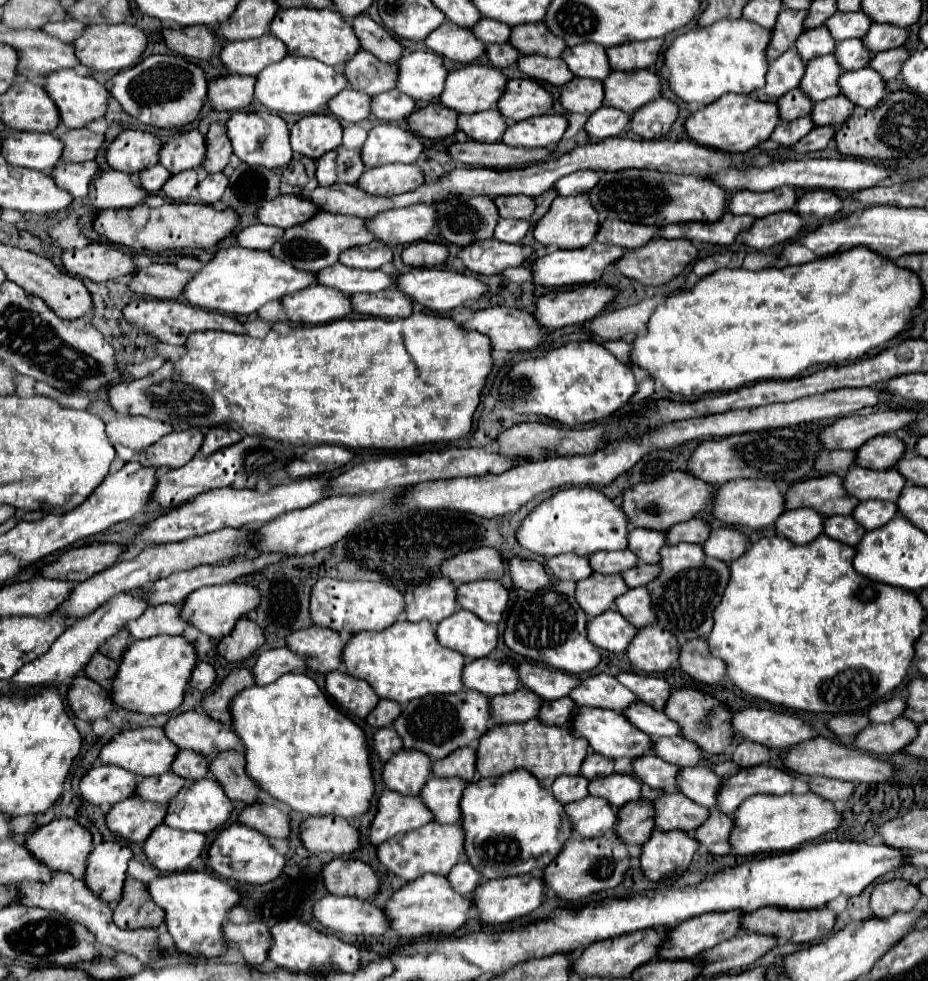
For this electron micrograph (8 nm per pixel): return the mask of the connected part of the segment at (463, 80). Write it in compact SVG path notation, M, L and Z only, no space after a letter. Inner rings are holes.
M467 64L447 76L441 104L459 114L477 114L497 106L505 86L507 76L501 70L485 64Z

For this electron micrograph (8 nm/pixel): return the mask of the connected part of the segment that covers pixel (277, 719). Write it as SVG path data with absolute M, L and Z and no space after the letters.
M291 672L269 686L251 686L243 690L233 698L231 714L235 732L247 748L247 774L261 790L305 816L333 814L357 818L369 810L375 794L375 780L367 736L359 724L331 704L309 674Z

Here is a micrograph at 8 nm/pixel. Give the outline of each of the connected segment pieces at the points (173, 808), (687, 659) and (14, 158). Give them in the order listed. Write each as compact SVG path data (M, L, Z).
M203 778L197 782L189 782L185 792L179 792L169 804L165 824L177 830L195 830L195 832L213 832L221 830L233 812L233 802L225 796L221 784L213 778Z
M703 638L689 640L681 648L679 666L685 674L689 674L693 680L703 684L717 684L725 678L727 664L709 652L709 644Z
M5 130L1 154L13 166L31 170L53 170L63 154L63 142L53 134Z

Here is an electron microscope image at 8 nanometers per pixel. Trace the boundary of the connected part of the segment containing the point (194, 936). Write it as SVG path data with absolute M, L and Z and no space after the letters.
M177 872L163 874L147 886L153 900L165 910L167 930L179 950L203 960L219 958L227 952L223 924L227 922L227 912L241 902L239 892L231 884L207 872Z

